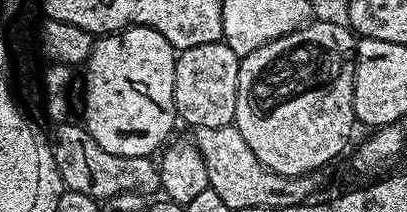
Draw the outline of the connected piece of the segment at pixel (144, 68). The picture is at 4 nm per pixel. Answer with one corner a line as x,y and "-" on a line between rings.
127,27
94,40
85,64
87,80
83,83
81,123
106,153
117,153
121,157
151,157
156,154
155,150
158,152
172,138
171,130
177,124
173,97
176,58
176,48
165,41
161,33
148,27

